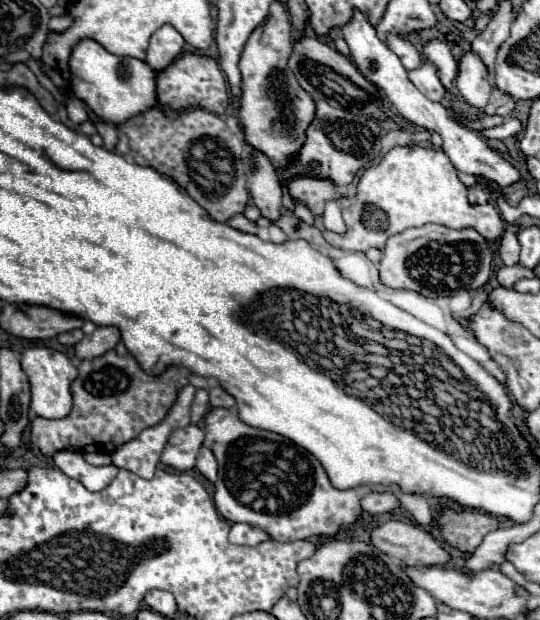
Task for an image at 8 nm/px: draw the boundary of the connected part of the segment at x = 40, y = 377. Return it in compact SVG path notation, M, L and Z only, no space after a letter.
M29 347L21 355L21 367L27 373L29 383L31 383L31 411L45 419L63 419L65 415L69 415L71 405L73 405L69 385L77 377L77 369L69 361L69 357L55 349Z

